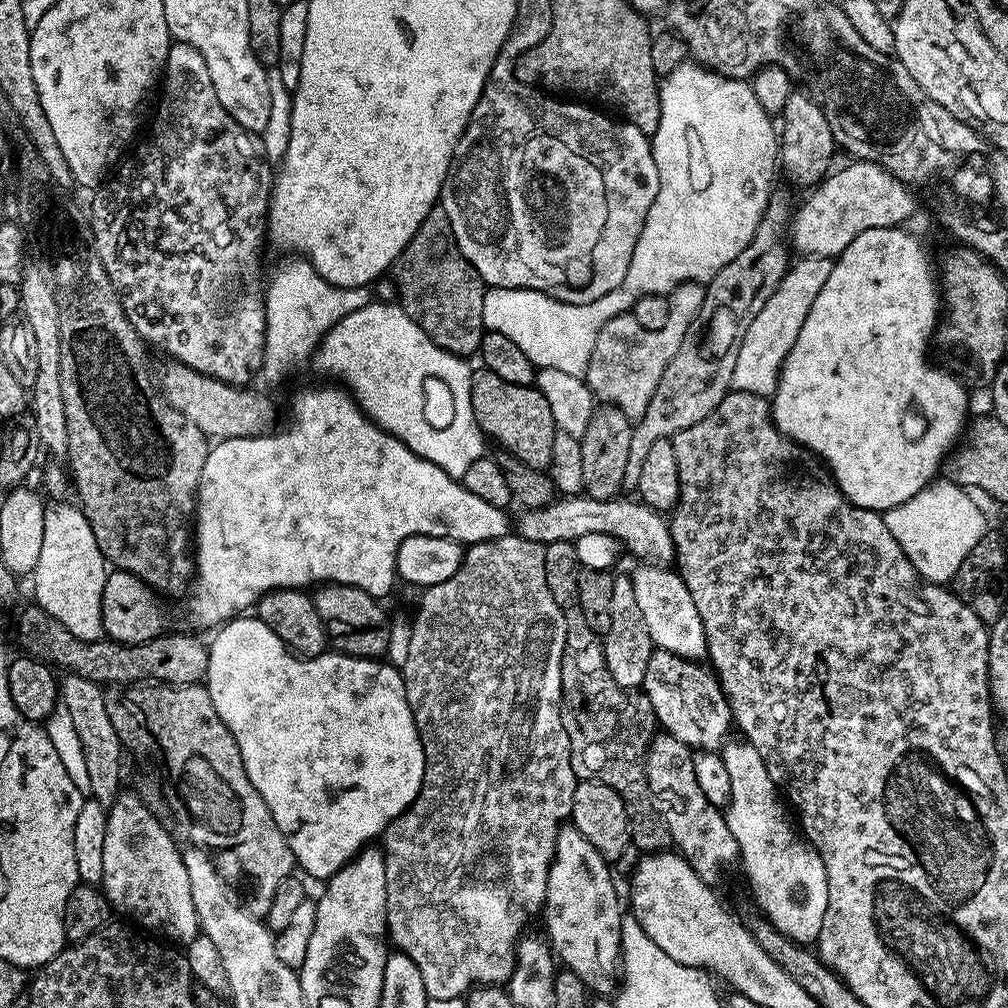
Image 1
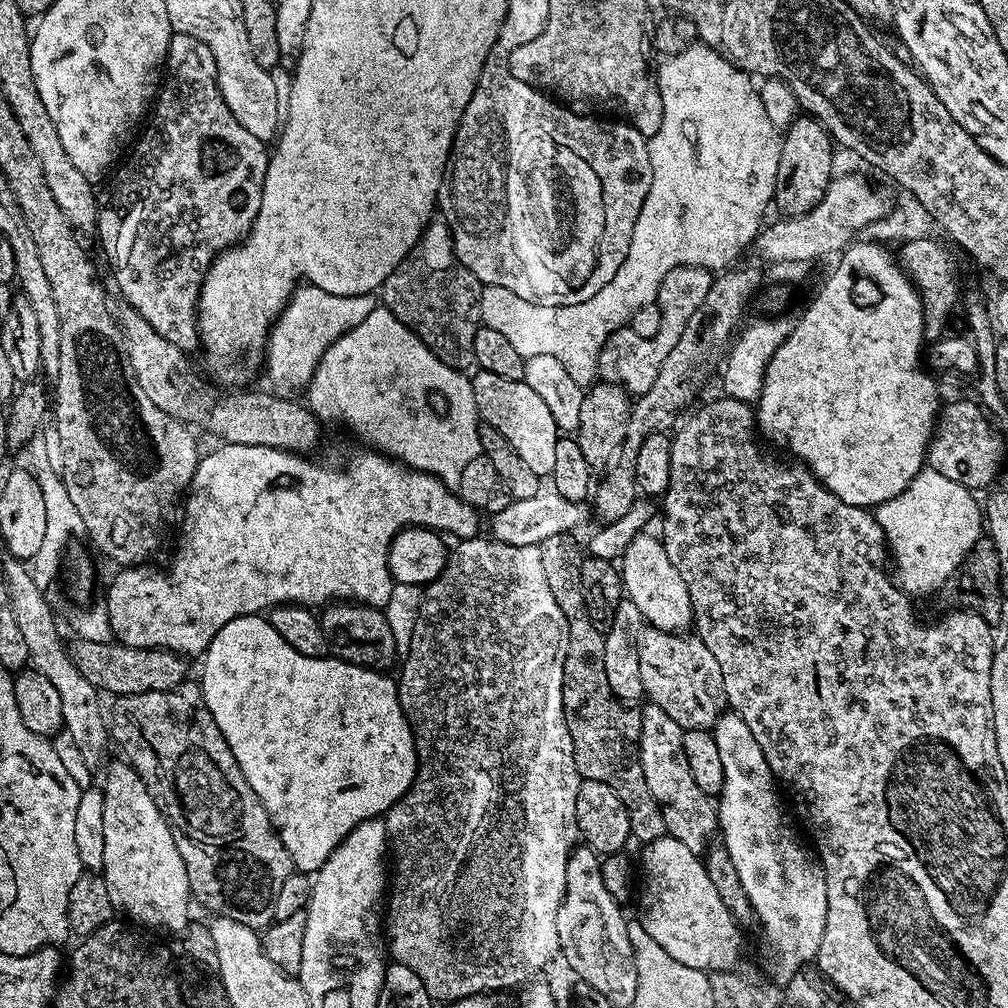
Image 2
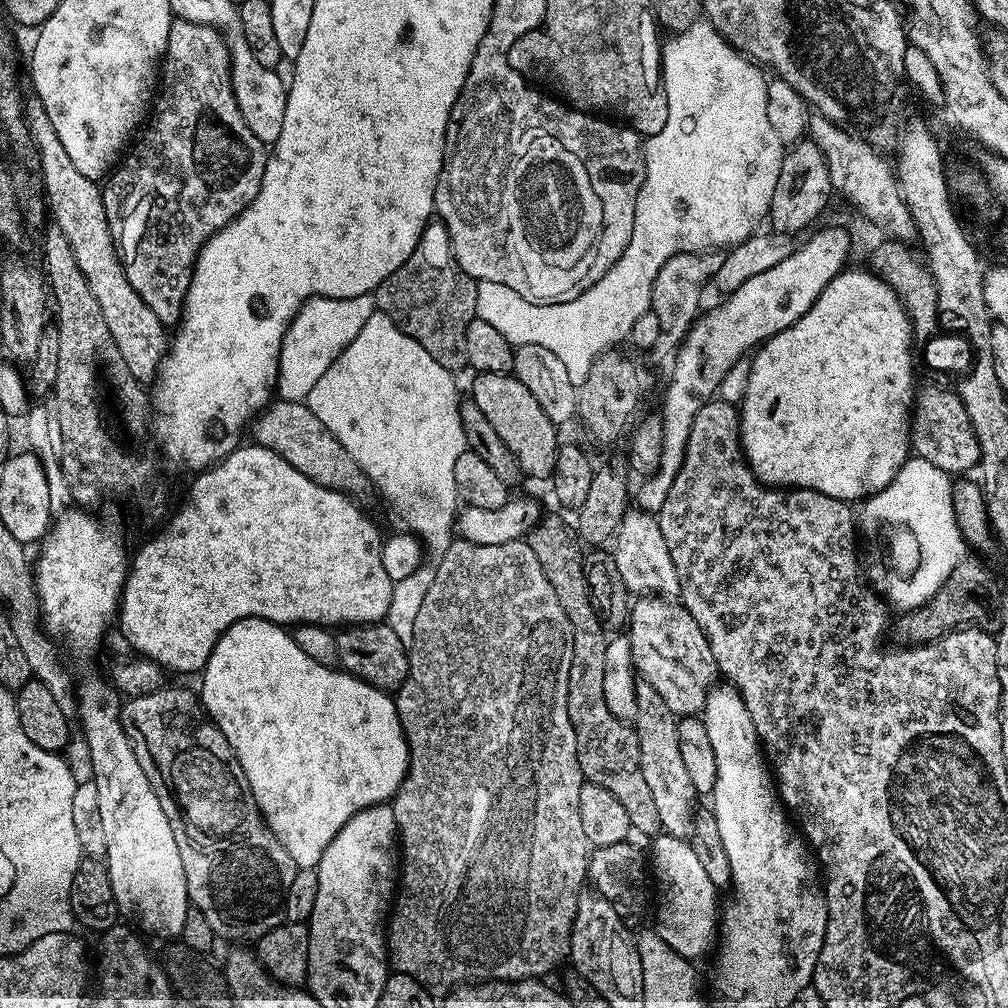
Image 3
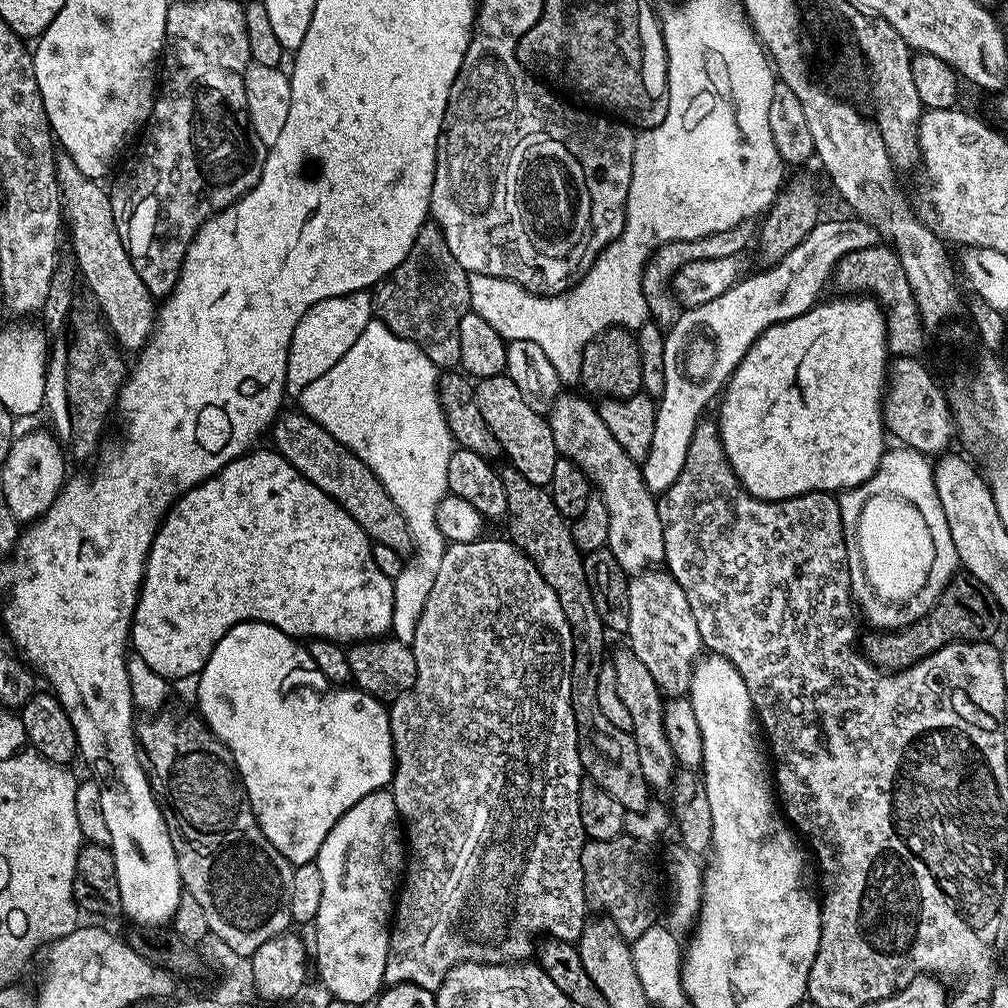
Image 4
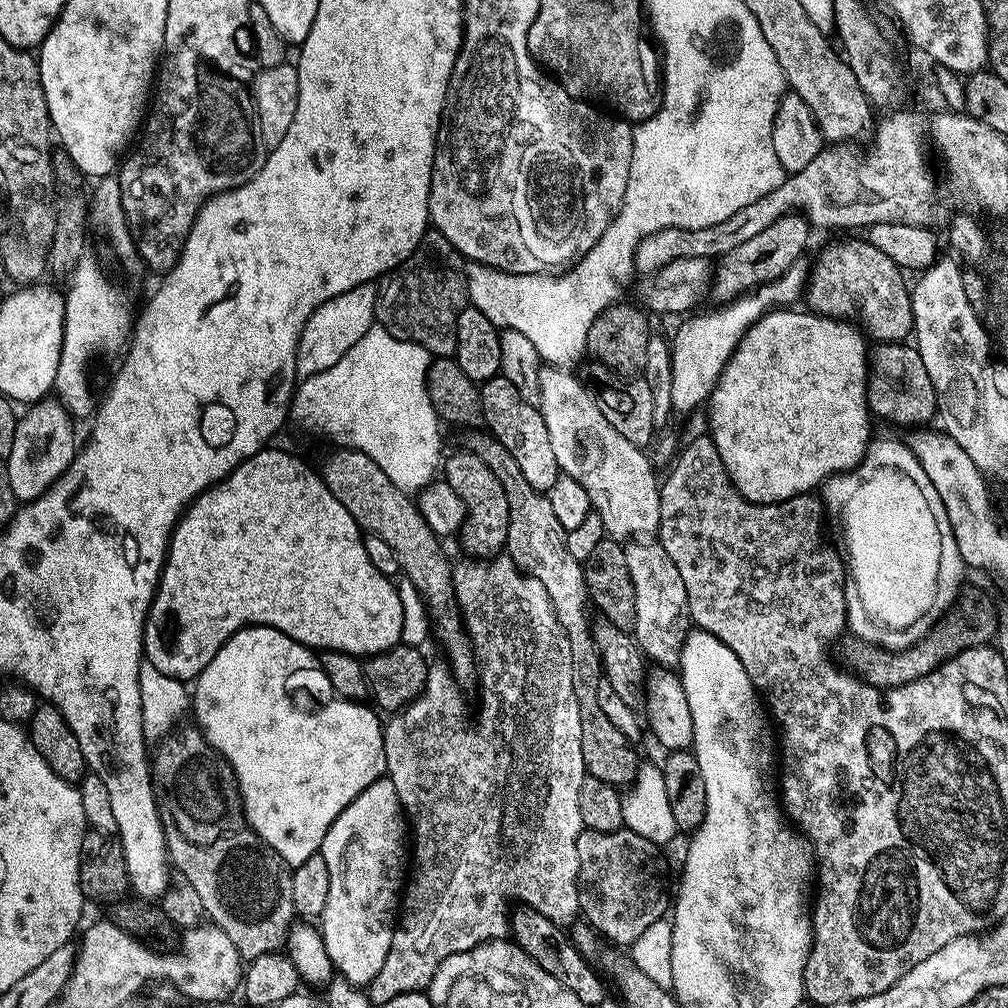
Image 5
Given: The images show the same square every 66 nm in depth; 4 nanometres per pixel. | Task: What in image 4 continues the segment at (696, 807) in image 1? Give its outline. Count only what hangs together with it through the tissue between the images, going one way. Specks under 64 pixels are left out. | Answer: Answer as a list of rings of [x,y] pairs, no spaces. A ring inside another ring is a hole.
[[[621,646],[616,653],[611,653],[610,663],[614,666],[614,674],[618,678],[618,694],[630,710],[631,734],[636,739],[638,746],[638,763],[642,765],[642,774],[646,778],[649,789],[671,789],[672,780],[678,771],[678,761],[674,750],[670,746],[670,738],[666,738],[664,725],[664,701],[658,682],[654,682],[650,670],[642,666],[642,658],[634,654],[634,650]]]

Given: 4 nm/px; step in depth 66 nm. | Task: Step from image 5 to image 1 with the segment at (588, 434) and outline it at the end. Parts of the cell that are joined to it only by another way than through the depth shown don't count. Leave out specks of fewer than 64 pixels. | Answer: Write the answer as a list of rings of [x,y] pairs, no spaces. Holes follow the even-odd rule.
[[[655,562],[640,563],[644,564],[630,572],[634,602],[638,602],[638,607],[642,609],[642,619],[646,622],[646,630],[650,630],[653,645],[685,660],[699,661],[707,657],[708,643],[702,618],[698,618],[698,606],[694,606],[694,598],[690,598],[690,590],[679,571]]]

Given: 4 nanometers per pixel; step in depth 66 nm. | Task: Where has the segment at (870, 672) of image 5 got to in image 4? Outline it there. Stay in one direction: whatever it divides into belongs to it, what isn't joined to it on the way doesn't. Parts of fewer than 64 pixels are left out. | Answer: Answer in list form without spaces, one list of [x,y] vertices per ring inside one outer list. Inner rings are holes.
[[[957,574],[944,587],[944,592],[936,600],[931,610],[913,624],[895,630],[868,630],[862,636],[862,651],[871,664],[885,670],[907,668],[922,658],[934,654],[934,650],[942,650],[942,646],[952,644],[955,640],[991,641],[992,635],[1000,628],[1002,613],[1000,604],[990,594],[978,578],[967,574]]]

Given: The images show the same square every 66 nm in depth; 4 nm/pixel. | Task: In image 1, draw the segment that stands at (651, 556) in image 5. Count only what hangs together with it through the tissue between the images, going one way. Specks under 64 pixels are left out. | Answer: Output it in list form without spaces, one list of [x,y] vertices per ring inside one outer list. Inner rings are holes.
[[[653,651],[646,666],[642,692],[650,698],[656,723],[667,735],[678,738],[678,742],[687,744],[693,750],[716,750],[729,739],[728,731],[733,731],[732,708],[728,705],[719,679],[702,665],[675,656],[673,652]]]

